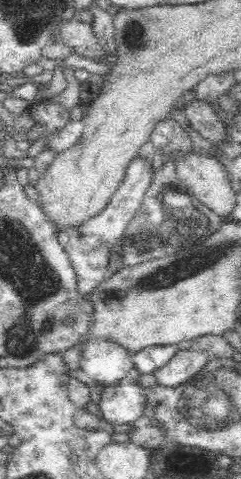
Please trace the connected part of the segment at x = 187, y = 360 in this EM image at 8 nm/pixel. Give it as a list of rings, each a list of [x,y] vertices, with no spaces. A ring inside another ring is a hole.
[[[193,347],[188,351],[178,350],[170,360],[154,372],[159,386],[166,388],[178,388],[185,386],[194,380],[202,372],[210,360],[210,354]]]

